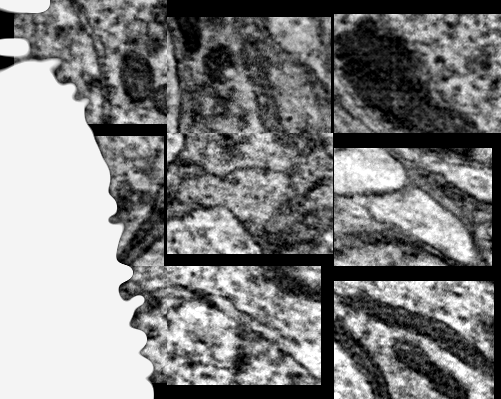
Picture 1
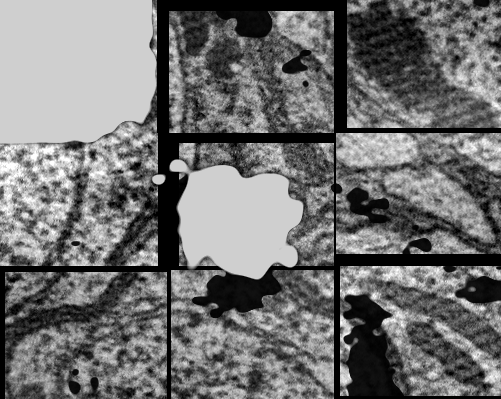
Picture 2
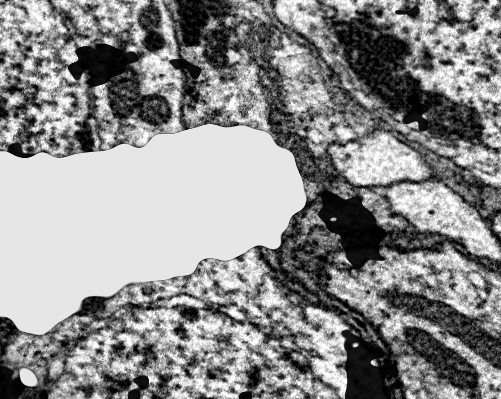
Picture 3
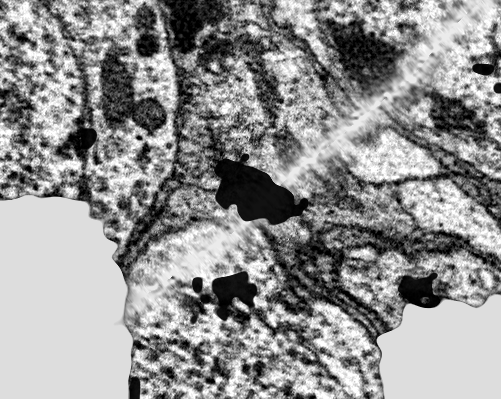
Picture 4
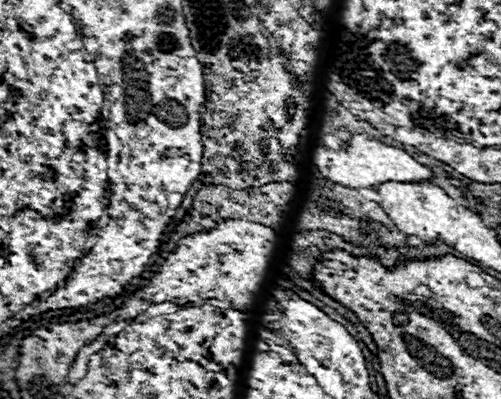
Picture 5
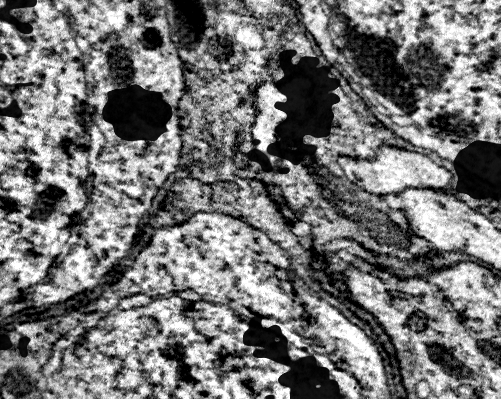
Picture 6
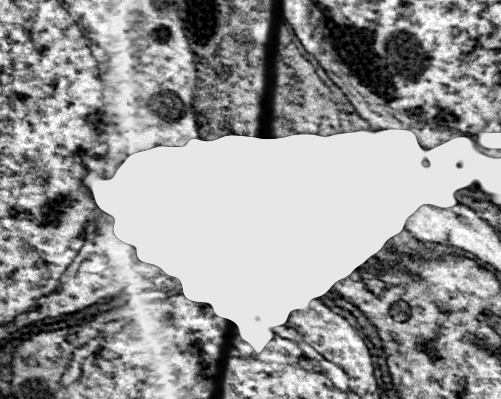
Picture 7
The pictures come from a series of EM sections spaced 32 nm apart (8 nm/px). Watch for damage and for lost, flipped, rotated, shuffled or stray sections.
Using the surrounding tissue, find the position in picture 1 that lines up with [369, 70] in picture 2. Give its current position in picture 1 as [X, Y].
[356, 88]

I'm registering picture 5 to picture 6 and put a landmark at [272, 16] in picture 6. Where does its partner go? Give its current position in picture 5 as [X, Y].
[300, 22]

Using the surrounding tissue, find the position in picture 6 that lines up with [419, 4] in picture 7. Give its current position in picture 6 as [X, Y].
[439, 14]

